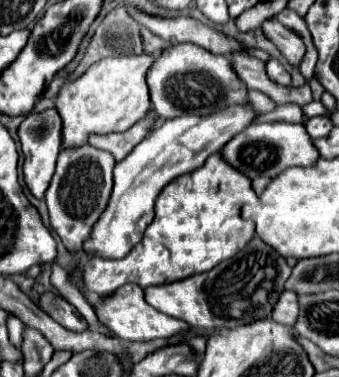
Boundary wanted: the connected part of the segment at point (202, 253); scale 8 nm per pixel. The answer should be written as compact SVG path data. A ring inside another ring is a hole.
M222 154L210 156L202 168L172 180L156 200L156 216L140 244L124 260L92 258L84 266L84 284L98 296L110 296L120 286L134 282L142 288L208 272L240 252L254 236L252 220L240 216L240 208L256 202L248 176L236 172Z

